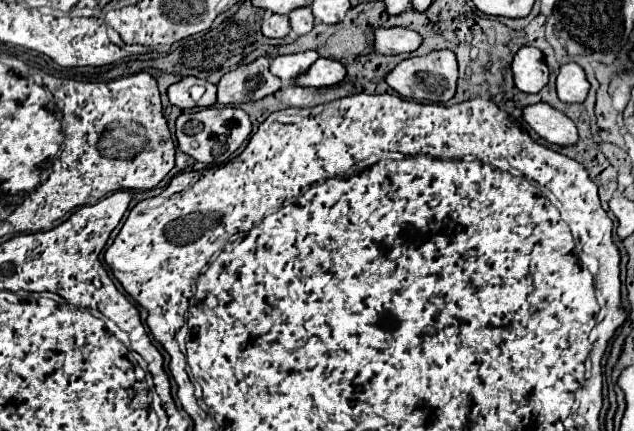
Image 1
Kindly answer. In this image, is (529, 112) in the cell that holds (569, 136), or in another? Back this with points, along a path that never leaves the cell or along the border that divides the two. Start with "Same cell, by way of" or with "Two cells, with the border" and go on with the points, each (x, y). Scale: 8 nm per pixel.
Same cell, by way of (550, 122)

